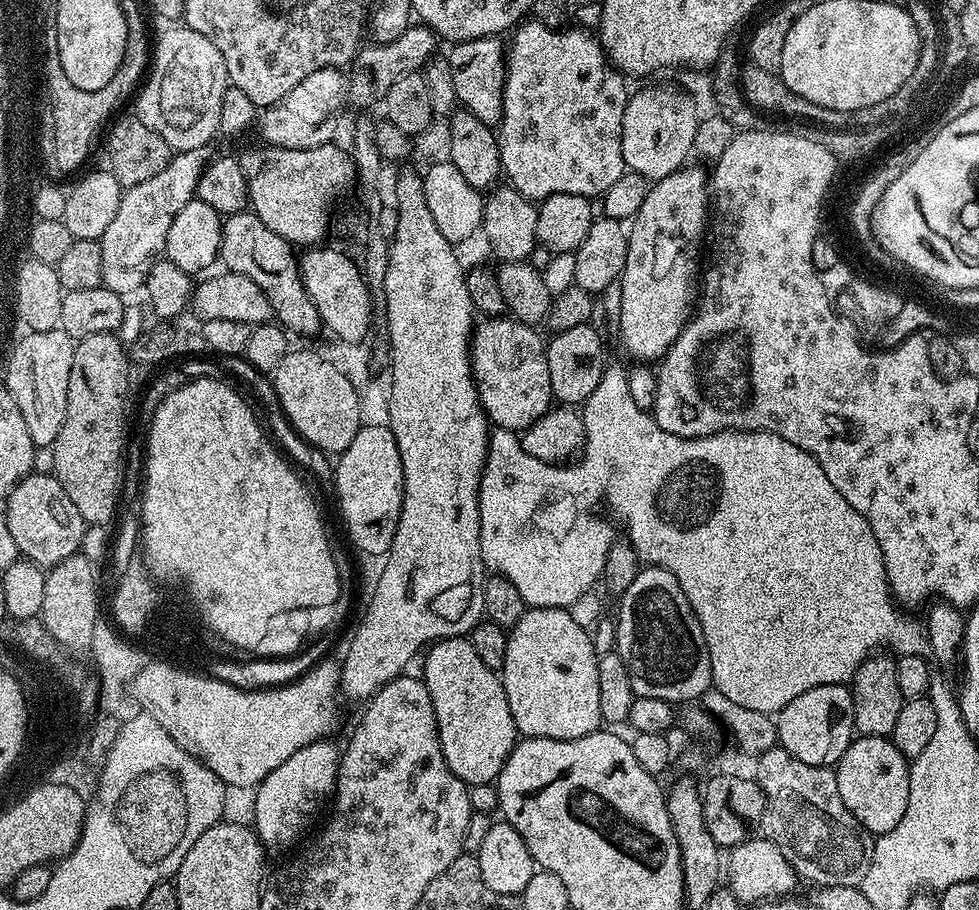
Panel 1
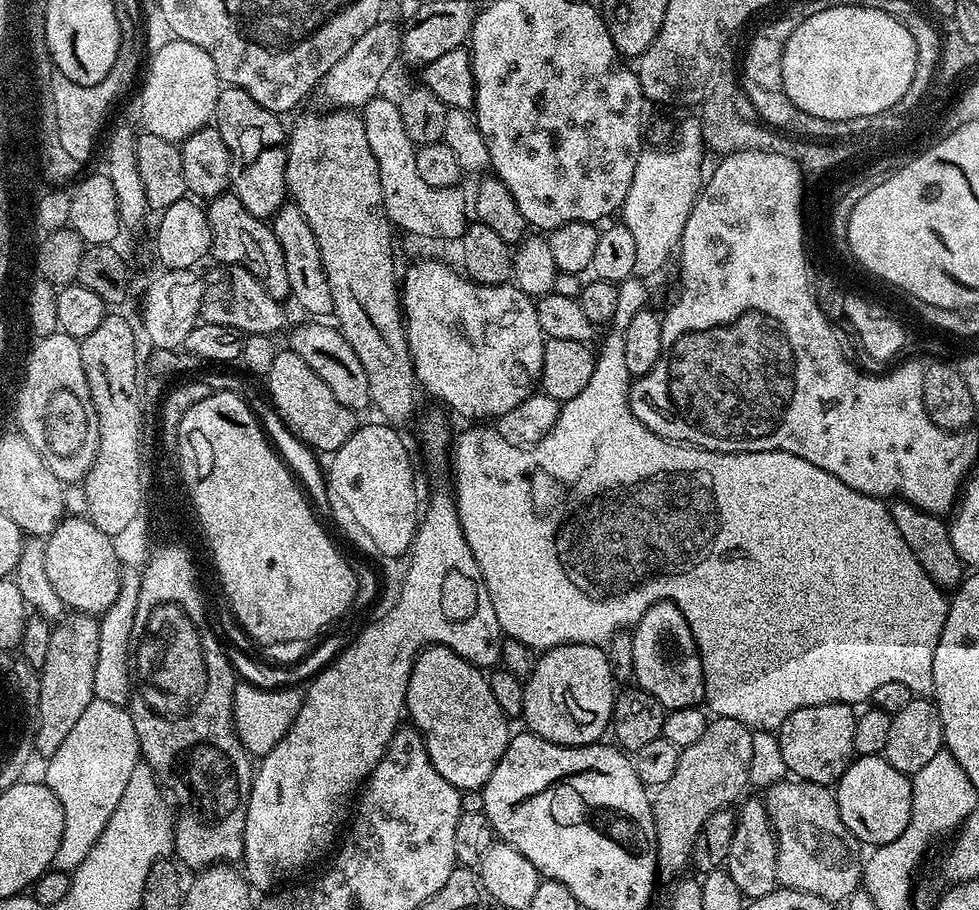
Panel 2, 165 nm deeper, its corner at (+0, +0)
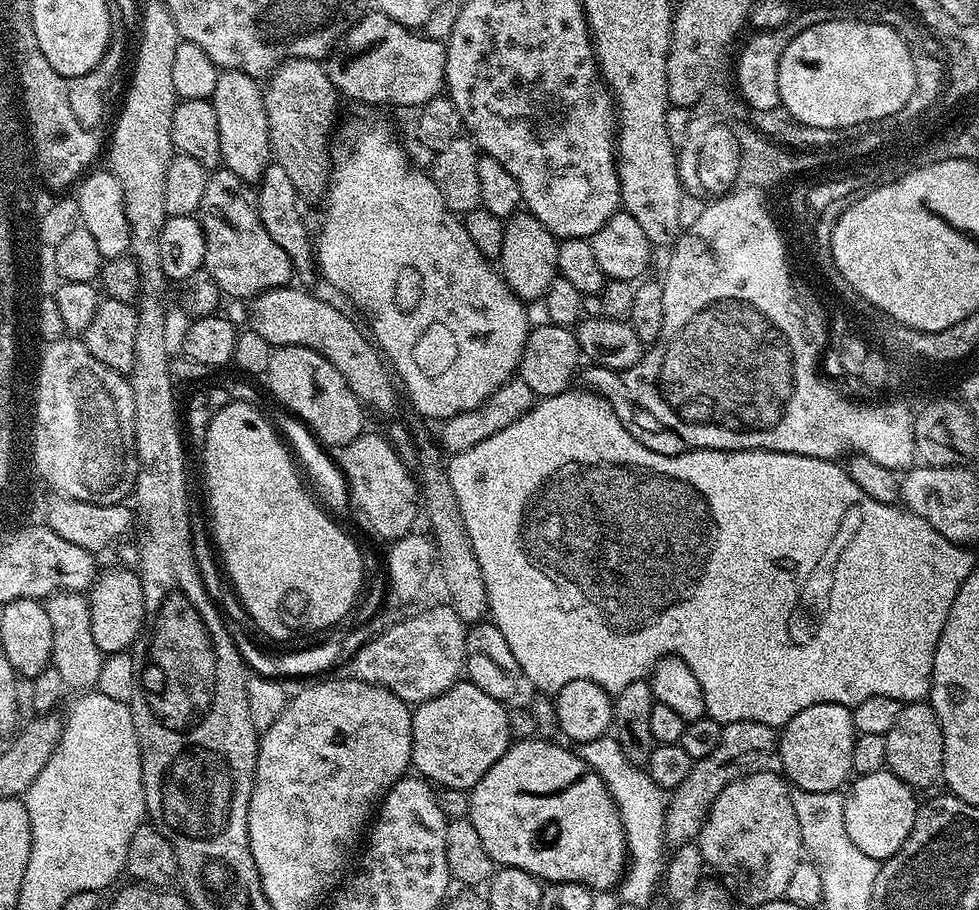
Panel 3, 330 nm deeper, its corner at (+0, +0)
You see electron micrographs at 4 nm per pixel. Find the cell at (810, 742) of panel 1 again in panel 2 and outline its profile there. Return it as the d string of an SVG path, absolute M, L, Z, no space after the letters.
M819 704L794 710L778 730L782 762L795 779L835 785L854 759L854 730L858 712L850 704Z

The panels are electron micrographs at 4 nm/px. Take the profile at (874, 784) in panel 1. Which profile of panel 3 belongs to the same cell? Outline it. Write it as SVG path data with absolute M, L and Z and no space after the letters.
M887 770L857 775L847 785L844 796L846 834L862 854L878 862L889 860L906 842L914 826L918 807L917 793Z

